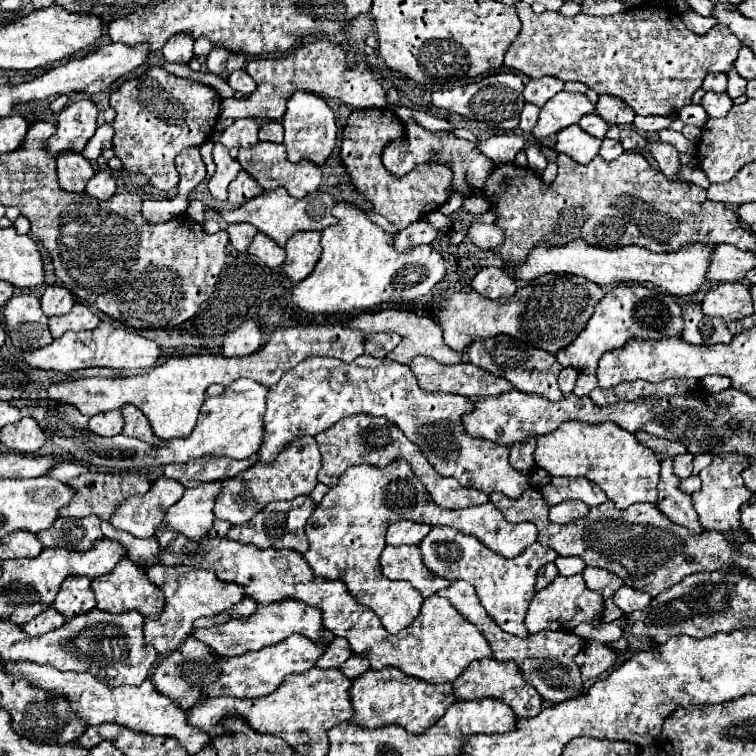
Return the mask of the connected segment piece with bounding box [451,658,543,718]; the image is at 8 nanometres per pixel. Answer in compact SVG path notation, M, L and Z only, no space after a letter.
M495 658L475 660L451 682L451 686L455 690L457 700L475 700L475 698L485 698L485 696L499 698L513 708L517 718L531 718L541 712L543 700L539 698L539 692L531 684L527 684L527 680L523 678L523 674L521 674L519 666L515 666L515 662L499 662Z

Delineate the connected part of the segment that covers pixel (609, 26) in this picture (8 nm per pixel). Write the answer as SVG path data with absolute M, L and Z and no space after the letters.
M517 2L515 10L523 26L511 50L505 54L505 68L519 70L529 78L555 76L563 82L579 80L597 94L611 94L621 98L635 110L635 114L641 116L677 116L677 112L691 102L691 96L701 86L705 74L727 72L733 66L739 48L743 46L737 36L727 30L727 26L715 24L707 34L697 36L687 30L681 14L675 8L655 4L643 4L613 16L577 14L573 18L557 18L557 12L547 10L543 14L535 14L525 2Z

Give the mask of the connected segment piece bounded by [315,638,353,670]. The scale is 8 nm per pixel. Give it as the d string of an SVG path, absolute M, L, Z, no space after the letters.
M335 638L327 650L323 652L323 656L315 662L317 668L321 670L327 670L327 668L339 668L349 656L351 656L351 648L349 648L349 642L343 640L343 638Z

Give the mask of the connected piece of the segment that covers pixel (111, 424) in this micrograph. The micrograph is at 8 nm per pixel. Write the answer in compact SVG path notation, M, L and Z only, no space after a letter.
M119 410L95 414L89 418L87 428L97 436L117 436L117 434L121 434L121 428L123 428L123 416Z

